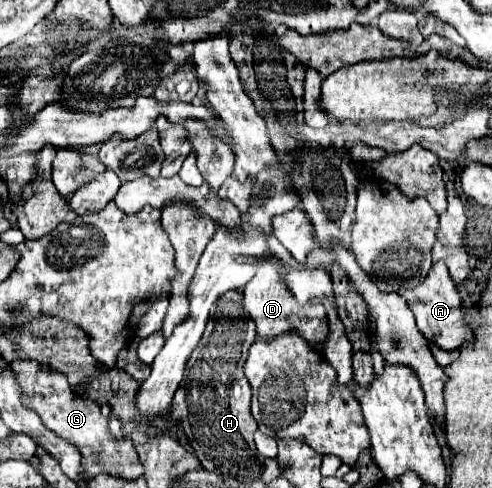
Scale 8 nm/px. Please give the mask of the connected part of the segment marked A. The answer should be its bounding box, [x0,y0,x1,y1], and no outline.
[406,261,472,351]

